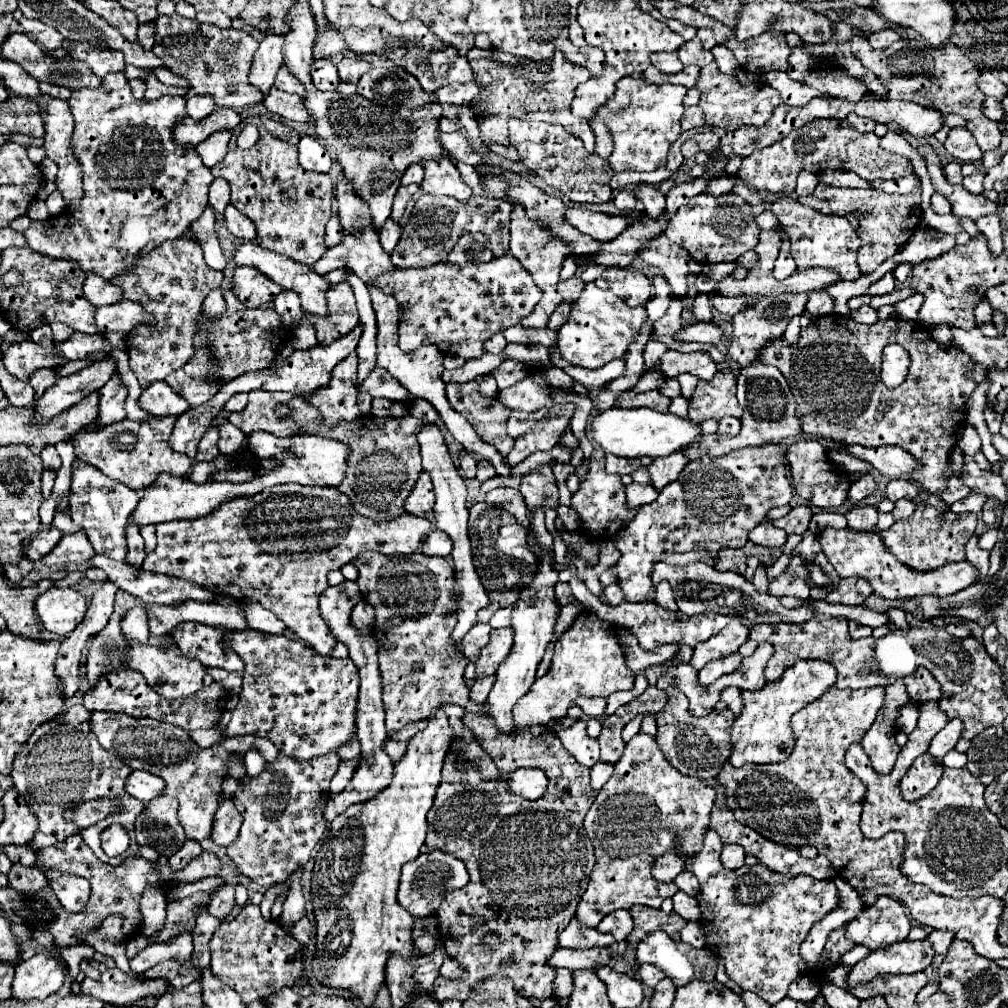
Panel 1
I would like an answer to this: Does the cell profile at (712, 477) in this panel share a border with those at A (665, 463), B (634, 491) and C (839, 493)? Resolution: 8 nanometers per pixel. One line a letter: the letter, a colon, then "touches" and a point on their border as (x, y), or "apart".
A: touches (676, 478)
B: touches (652, 500)
C: touches (788, 467)

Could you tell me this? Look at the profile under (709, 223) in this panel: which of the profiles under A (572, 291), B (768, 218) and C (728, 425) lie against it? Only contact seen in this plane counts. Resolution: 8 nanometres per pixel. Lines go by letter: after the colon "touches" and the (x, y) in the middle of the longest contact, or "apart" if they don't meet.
A: apart
B: touches (756, 224)
C: apart

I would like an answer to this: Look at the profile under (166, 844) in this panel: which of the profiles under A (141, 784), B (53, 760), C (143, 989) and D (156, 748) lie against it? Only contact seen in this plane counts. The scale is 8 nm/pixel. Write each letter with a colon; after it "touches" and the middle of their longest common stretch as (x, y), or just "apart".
A: touches (153, 798)
B: touches (134, 826)
C: apart
D: touches (177, 813)

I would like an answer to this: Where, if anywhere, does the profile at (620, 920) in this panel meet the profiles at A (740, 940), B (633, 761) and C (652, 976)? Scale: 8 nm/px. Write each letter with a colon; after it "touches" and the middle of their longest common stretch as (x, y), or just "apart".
A: apart
B: touches (609, 913)
C: apart

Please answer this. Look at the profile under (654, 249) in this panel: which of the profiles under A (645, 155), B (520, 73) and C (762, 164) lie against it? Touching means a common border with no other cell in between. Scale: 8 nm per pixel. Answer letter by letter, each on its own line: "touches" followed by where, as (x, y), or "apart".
A: apart
B: apart
C: apart

